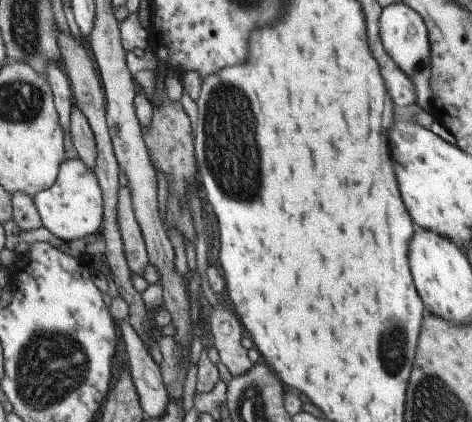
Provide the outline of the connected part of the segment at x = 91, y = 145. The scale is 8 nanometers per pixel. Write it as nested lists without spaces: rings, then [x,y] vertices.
[[[72,104],[69,114],[68,134],[70,134],[70,140],[74,150],[76,150],[77,157],[82,160],[82,164],[88,170],[93,170],[97,152],[92,130],[90,130],[86,119],[84,114],[78,110],[78,106]]]

